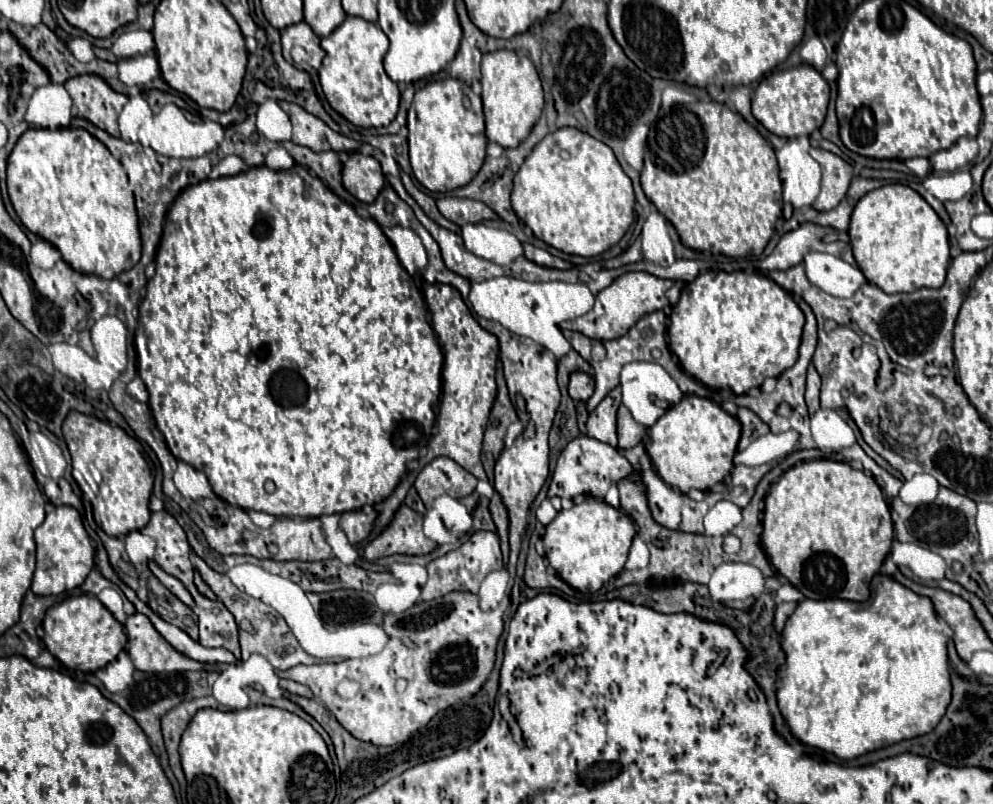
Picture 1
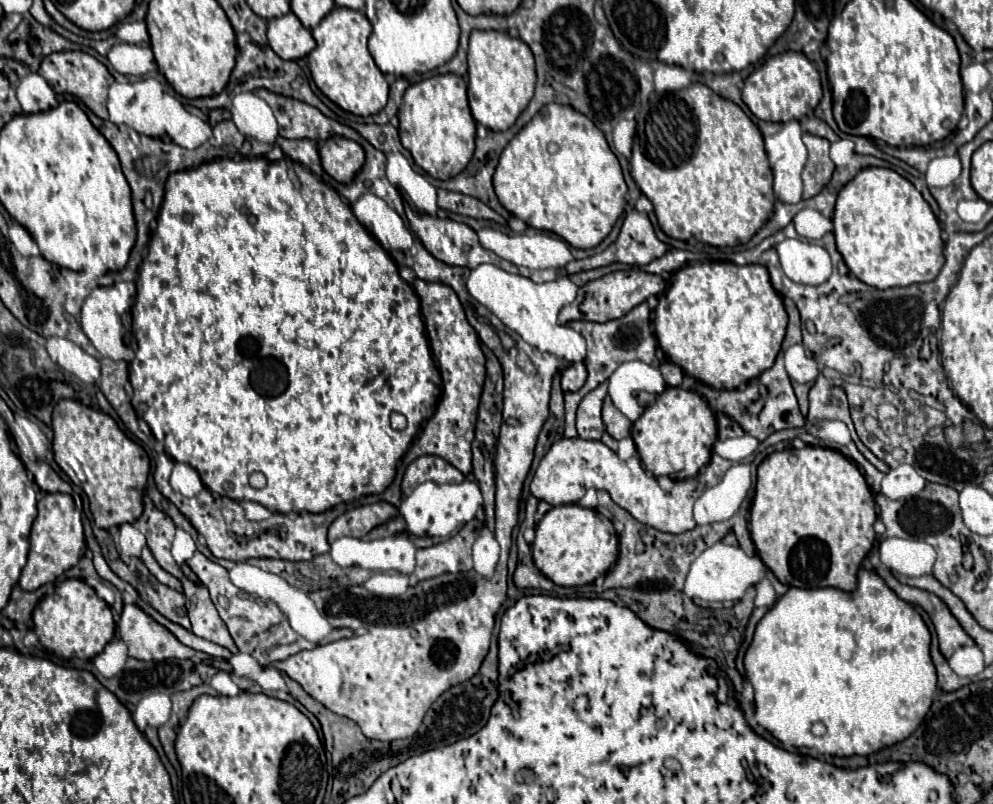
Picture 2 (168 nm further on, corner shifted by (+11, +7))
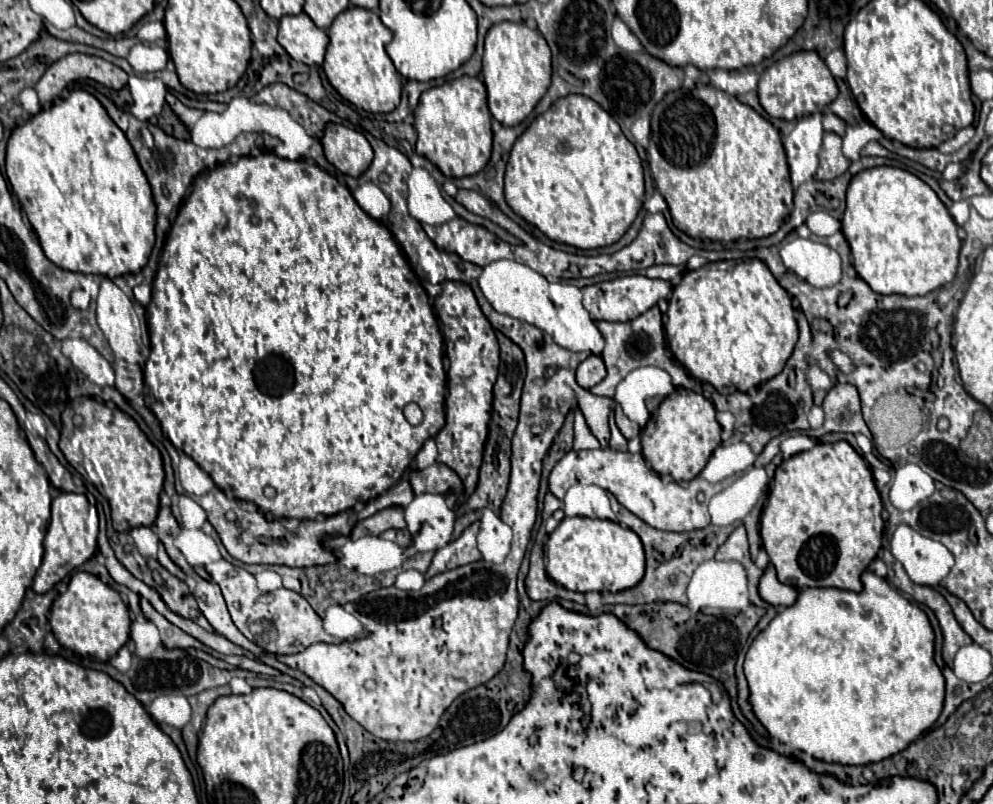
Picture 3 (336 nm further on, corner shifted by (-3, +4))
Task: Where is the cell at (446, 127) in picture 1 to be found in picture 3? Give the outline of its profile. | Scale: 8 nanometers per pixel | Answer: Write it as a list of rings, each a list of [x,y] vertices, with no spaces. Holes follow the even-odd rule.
[[[464,75],[440,87],[432,87],[420,95],[420,105],[414,111],[414,129],[418,133],[416,153],[430,159],[446,177],[476,175],[490,159],[490,121],[486,87],[478,77]]]

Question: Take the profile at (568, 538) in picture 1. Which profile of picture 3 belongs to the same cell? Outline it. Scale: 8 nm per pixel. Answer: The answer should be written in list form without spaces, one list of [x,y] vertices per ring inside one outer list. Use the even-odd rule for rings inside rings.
[[[564,517],[560,525],[550,533],[544,547],[546,573],[556,583],[570,591],[622,591],[634,587],[644,577],[644,549],[640,537],[614,521],[590,519],[590,517]]]

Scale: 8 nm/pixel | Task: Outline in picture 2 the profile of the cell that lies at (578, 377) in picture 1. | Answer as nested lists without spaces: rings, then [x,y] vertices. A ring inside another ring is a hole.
[[[576,362],[576,364],[568,366],[562,372],[562,390],[564,392],[576,392],[576,390],[580,390],[584,386],[584,382],[586,382],[586,376],[588,376],[588,372],[586,372],[584,362]]]

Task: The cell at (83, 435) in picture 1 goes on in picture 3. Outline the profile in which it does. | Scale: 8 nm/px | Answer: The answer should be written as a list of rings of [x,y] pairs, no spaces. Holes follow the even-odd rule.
[[[78,397],[70,401],[68,409],[62,413],[60,449],[83,479],[95,485],[108,499],[112,527],[118,533],[130,531],[140,525],[150,527],[154,523],[164,481],[162,455],[130,415],[122,413],[120,409],[108,409],[106,405],[100,405],[90,397]],[[74,415],[82,417],[82,425],[74,425]]]

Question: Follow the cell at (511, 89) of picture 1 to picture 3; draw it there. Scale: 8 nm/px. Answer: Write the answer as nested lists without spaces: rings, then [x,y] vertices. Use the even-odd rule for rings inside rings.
[[[504,21],[492,25],[484,43],[482,77],[488,89],[488,107],[492,117],[504,127],[520,125],[550,87],[552,63],[546,39],[540,35],[540,31],[530,29],[524,23]]]

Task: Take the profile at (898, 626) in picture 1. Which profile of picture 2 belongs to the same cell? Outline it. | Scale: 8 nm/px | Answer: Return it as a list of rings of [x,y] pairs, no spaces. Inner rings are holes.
[[[860,568],[858,570],[858,588],[854,592],[844,592],[838,588],[790,588],[776,604],[764,614],[764,618],[758,622],[754,638],[744,654],[744,668],[748,674],[748,680],[754,688],[754,718],[760,728],[768,730],[776,740],[780,740],[784,746],[794,748],[810,748],[820,754],[828,756],[866,756],[872,752],[878,752],[880,748],[894,746],[908,738],[922,722],[924,714],[932,706],[934,690],[936,686],[936,668],[930,660],[930,632],[922,620],[922,616],[914,610],[912,604],[900,600],[886,584],[884,580],[870,570]]]

